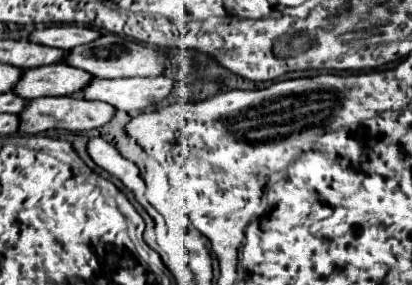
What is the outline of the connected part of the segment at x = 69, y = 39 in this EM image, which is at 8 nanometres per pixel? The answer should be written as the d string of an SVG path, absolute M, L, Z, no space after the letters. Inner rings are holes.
M54 25L46 29L34 29L28 35L28 41L46 45L46 47L58 47L58 49L72 49L84 43L90 43L98 39L100 35L84 25Z

